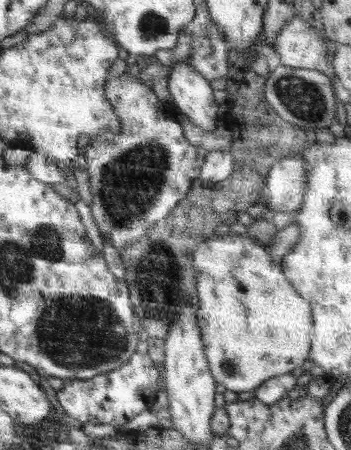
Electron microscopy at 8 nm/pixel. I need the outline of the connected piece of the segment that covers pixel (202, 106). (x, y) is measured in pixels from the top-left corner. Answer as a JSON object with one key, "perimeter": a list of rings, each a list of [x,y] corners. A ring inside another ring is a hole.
{"perimeter":[[[186,61],[177,62],[172,68],[170,67],[168,90],[172,97],[171,103],[175,105],[182,117],[189,118],[193,125],[209,130],[209,133],[216,132],[220,123],[217,121],[217,105],[215,105],[214,91],[211,89],[210,82],[198,71],[195,71],[194,67],[191,67]]]}

